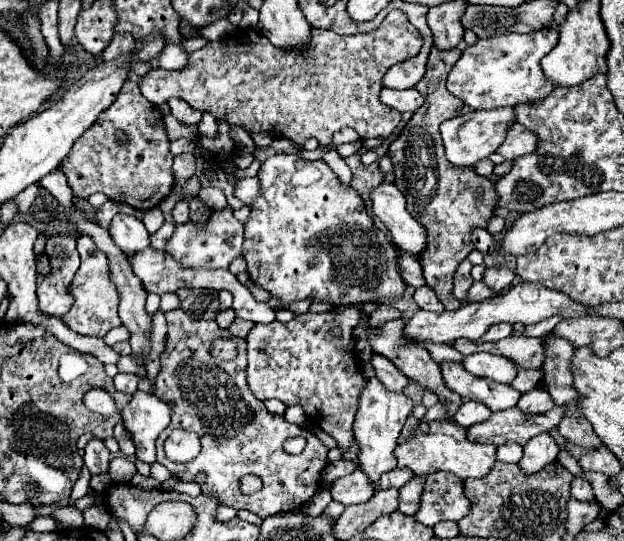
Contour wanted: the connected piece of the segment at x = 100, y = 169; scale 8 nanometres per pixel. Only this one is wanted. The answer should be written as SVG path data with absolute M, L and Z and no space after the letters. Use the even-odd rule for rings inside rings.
M131 80L125 82L121 94L109 110L73 144L71 152L61 162L67 184L73 196L87 200L93 192L111 196L113 202L129 204L137 210L153 210L165 200L173 188L173 154L169 152L169 138L165 132L161 112L145 100L139 86ZM123 132L127 142L117 142L115 134Z

